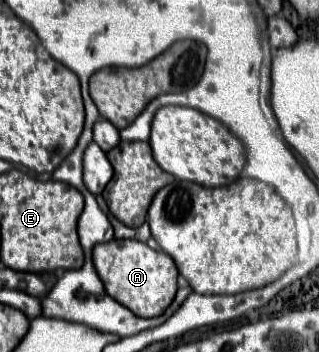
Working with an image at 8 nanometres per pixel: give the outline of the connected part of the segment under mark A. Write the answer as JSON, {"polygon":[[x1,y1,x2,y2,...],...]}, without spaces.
{"polygon":[[111,239,93,247,93,265,103,281,105,293,139,317,161,315,177,291,177,267,169,255,135,239]]}

